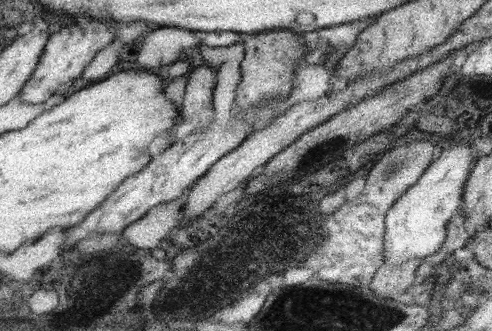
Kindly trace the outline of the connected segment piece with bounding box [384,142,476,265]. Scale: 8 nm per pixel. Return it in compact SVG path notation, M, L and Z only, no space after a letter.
M456 144L443 150L422 177L390 208L385 219L384 263L400 265L410 259L432 256L446 240L446 225L462 208L464 188L475 164L471 146Z

